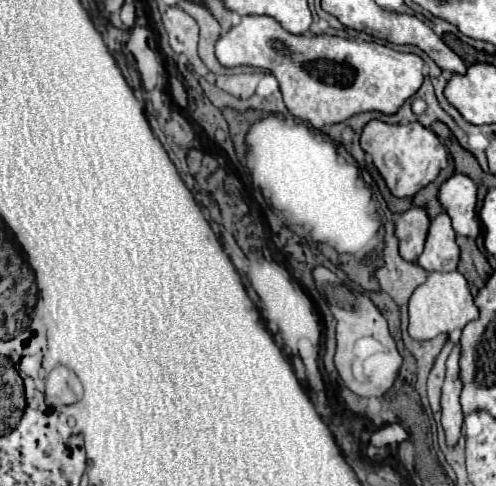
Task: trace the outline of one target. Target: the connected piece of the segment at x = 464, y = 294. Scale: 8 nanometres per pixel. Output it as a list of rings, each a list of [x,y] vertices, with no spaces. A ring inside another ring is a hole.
[[[428,273],[424,285],[420,285],[410,297],[410,325],[408,333],[412,339],[426,341],[434,339],[440,333],[450,333],[454,329],[464,329],[470,321],[478,319],[478,307],[472,301],[466,279],[458,273]]]

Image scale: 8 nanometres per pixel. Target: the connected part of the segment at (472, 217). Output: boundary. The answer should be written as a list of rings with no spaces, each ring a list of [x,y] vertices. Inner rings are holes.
[[[452,175],[440,185],[438,201],[442,209],[450,215],[452,227],[458,235],[480,233],[480,221],[476,215],[476,183],[466,175]]]

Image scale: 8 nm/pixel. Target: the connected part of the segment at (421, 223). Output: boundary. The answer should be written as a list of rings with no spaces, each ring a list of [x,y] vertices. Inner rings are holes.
[[[410,207],[396,219],[396,237],[400,245],[400,257],[406,261],[416,261],[422,253],[426,231],[430,219],[422,207]]]

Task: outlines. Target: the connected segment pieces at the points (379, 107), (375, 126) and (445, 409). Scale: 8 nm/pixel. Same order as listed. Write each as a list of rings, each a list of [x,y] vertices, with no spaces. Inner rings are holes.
[[[246,15],[238,25],[234,25],[228,33],[224,33],[216,41],[216,57],[224,67],[252,65],[260,69],[268,69],[280,83],[280,91],[284,95],[284,103],[288,111],[312,125],[314,129],[322,129],[324,125],[340,123],[356,113],[364,111],[380,111],[380,113],[396,113],[398,107],[410,99],[422,85],[422,65],[424,61],[414,53],[400,53],[386,45],[378,43],[356,43],[344,37],[334,35],[292,35],[282,25],[268,15]]]
[[[372,119],[362,129],[360,147],[364,149],[364,153],[372,157],[378,173],[382,175],[382,179],[386,181],[394,197],[412,197],[430,181],[434,181],[440,169],[448,165],[446,147],[440,143],[434,131],[430,131],[428,127],[422,127],[420,123],[390,125],[390,123]]]
[[[456,345],[446,361],[446,381],[442,387],[442,401],[440,401],[442,403],[442,427],[444,427],[448,447],[454,447],[458,443],[462,423],[464,423],[464,413],[460,405],[462,383],[458,379],[458,359],[460,359],[460,347]]]

